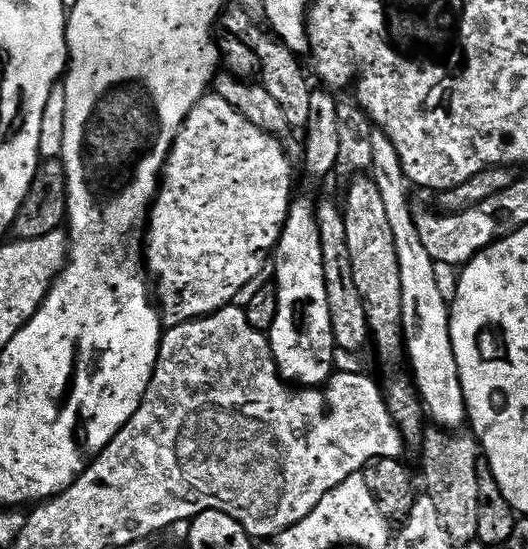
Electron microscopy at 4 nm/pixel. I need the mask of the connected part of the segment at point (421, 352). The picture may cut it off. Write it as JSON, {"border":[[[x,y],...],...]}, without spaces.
{"border":[[[374,128],[370,135],[373,164],[371,176],[383,195],[383,207],[387,207],[387,223],[391,223],[391,235],[395,237],[395,255],[399,259],[399,279],[401,280],[401,327],[405,334],[404,352],[413,368],[411,380],[417,387],[417,396],[430,422],[438,430],[457,431],[466,424],[465,407],[466,382],[461,382],[462,366],[455,363],[455,351],[451,343],[449,307],[447,293],[437,282],[438,262],[427,255],[427,247],[419,239],[414,210],[409,207],[411,182],[403,171],[403,163],[395,151],[395,143],[385,134],[385,130]]]}

